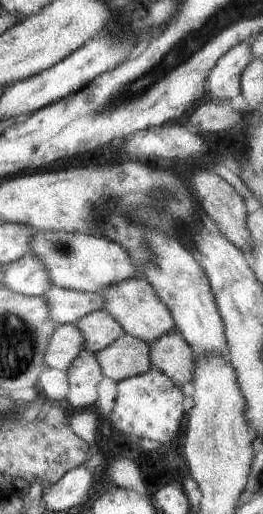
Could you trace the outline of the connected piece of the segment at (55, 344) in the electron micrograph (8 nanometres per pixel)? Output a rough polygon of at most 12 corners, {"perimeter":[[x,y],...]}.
{"perimeter":[[74,324],[56,325],[44,364],[66,372],[84,349]]}

